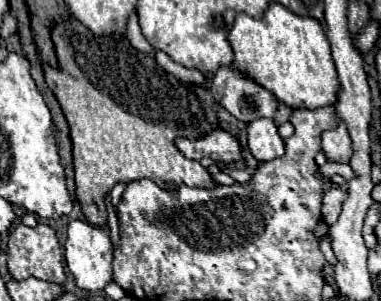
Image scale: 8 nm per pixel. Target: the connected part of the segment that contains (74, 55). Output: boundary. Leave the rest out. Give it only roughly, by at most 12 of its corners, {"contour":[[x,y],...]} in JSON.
{"contour":[[58,23],[44,77],[94,227],[116,183],[218,185],[176,147],[218,127],[206,87],[126,39]]}

